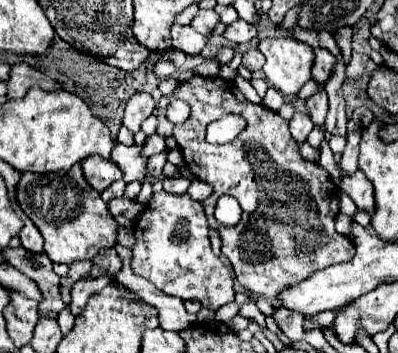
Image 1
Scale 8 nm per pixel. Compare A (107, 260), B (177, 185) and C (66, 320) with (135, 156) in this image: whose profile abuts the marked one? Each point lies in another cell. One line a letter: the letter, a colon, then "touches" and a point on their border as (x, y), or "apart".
A: apart
B: apart
C: apart

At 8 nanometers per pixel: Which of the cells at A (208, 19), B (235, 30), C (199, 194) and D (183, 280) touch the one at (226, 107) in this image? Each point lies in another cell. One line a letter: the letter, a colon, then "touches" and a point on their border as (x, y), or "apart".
A: apart
B: apart
C: touches (208, 185)
D: touches (205, 216)

